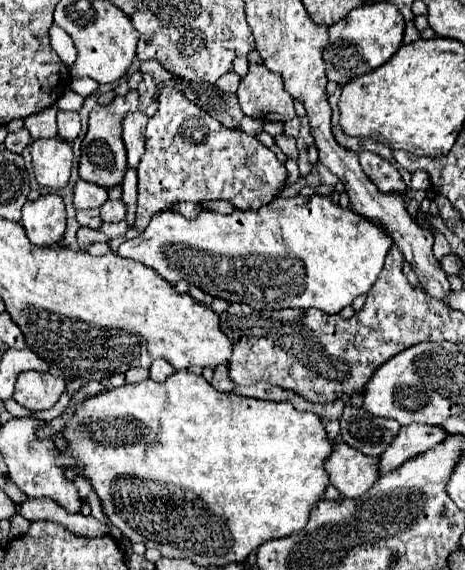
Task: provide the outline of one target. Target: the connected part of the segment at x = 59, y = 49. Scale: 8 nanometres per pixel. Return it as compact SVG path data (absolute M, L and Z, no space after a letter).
M53 26L49 32L49 38L51 38L51 46L59 54L59 58L67 66L71 66L75 62L75 46L73 46L73 40L67 36L67 32L63 32L59 26Z

